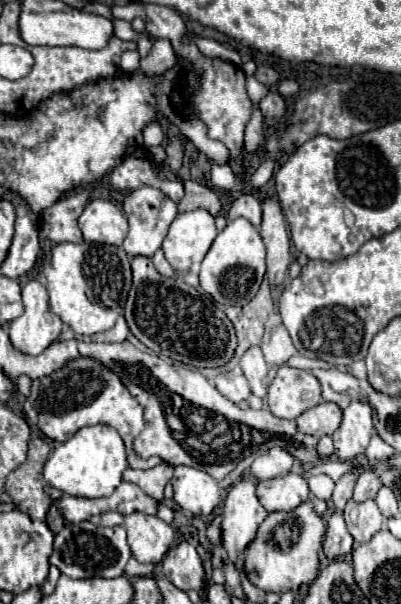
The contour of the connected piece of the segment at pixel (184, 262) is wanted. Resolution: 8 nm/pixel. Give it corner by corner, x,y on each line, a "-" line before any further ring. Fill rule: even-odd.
195,209
195,211
189,211
189,213
177,215
175,221
169,227
169,233
167,233
165,241
163,241
163,253
165,253
165,259
169,261
169,265
178,273
182,273
185,282
205,297
210,296
206,295
200,286
199,272
203,257
207,255
215,237
217,237
217,229
215,229
213,215
203,211
203,209

